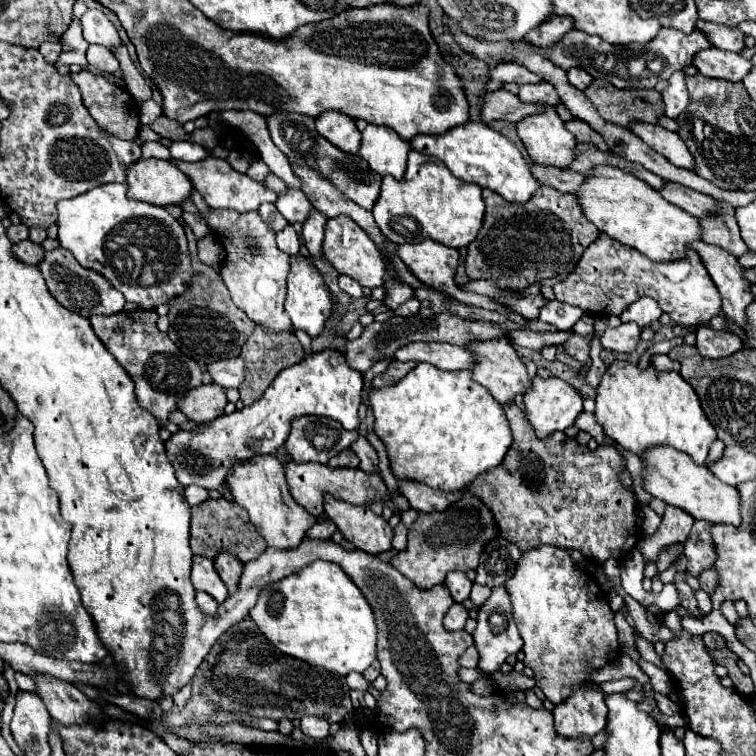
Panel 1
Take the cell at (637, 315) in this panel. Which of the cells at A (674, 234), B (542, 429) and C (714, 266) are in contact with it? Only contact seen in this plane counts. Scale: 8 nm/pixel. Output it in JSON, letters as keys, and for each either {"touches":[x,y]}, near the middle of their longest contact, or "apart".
{"A":"apart","B":"apart","C":"apart"}

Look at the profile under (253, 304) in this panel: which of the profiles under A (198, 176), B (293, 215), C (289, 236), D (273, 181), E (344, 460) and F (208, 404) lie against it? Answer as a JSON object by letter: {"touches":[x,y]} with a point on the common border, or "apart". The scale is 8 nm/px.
{"A":{"touches":[234,210]},"B":"apart","C":{"touches":[279,248]},"D":"apart","E":"apart","F":"apart"}

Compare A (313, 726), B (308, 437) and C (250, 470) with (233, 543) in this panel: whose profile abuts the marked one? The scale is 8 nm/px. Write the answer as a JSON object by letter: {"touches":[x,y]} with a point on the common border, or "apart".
{"A":"apart","B":"apart","C":{"touches":[251,522]}}

